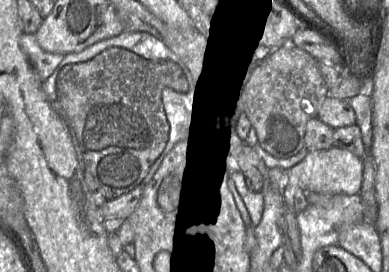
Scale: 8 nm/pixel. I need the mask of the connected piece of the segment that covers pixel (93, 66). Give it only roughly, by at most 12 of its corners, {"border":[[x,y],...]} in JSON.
{"border":[[121,47],[65,66],[58,102],[107,200],[162,154],[172,61]]}

